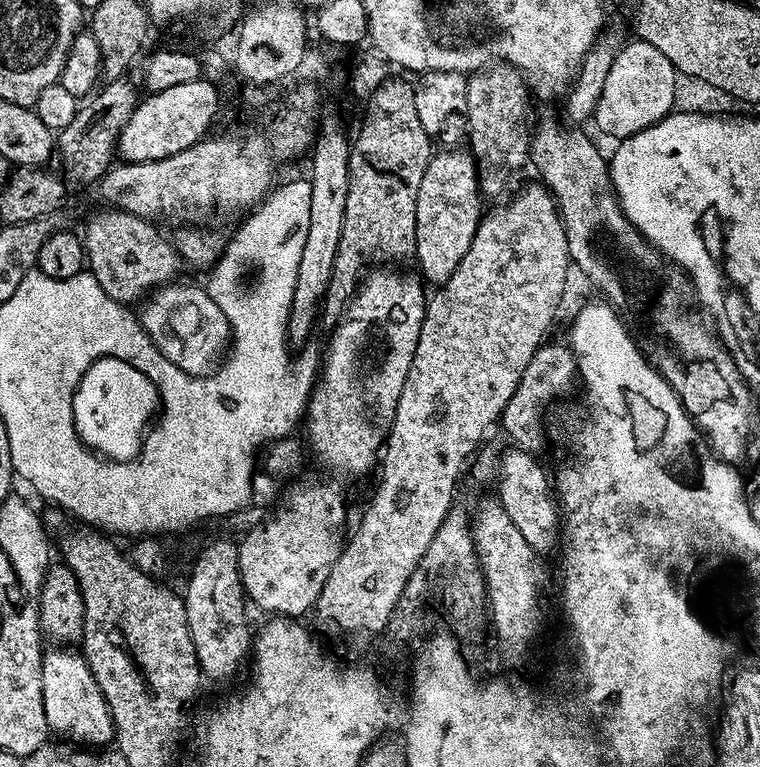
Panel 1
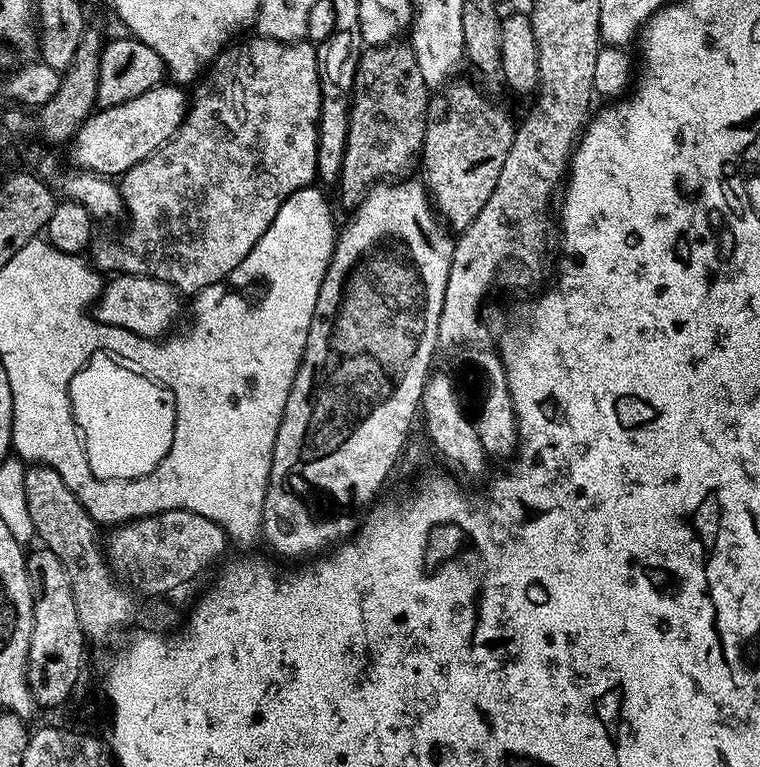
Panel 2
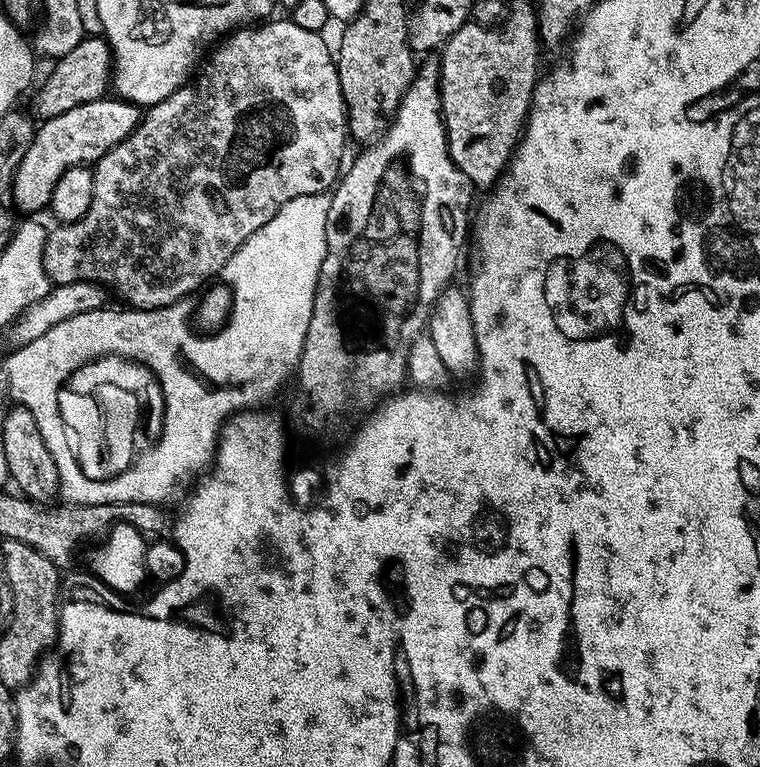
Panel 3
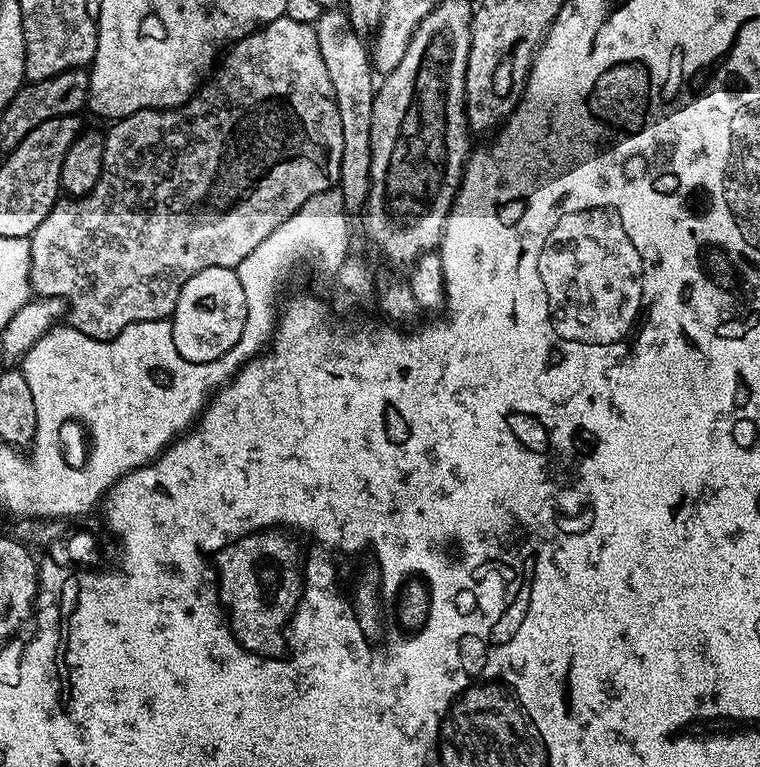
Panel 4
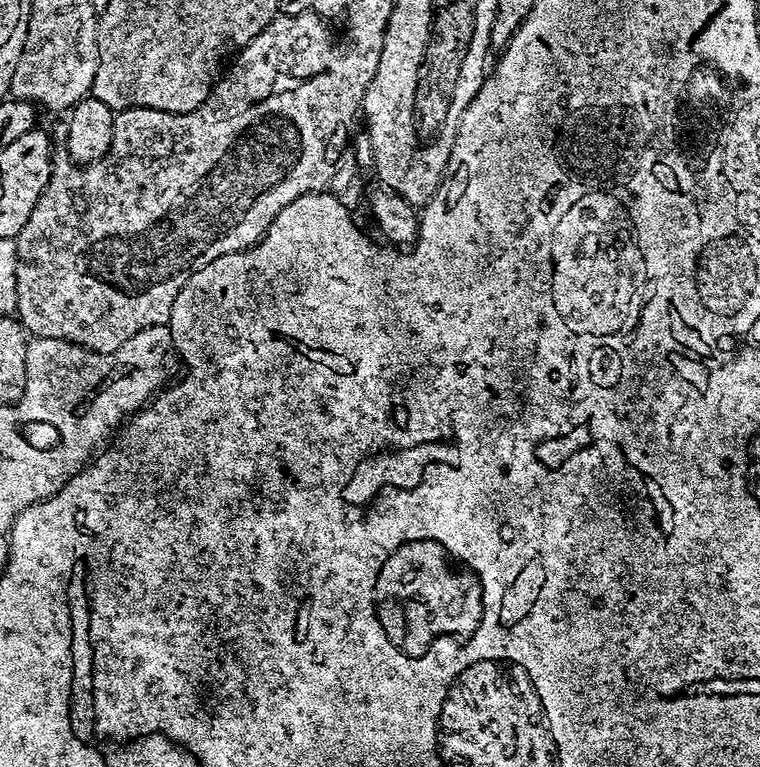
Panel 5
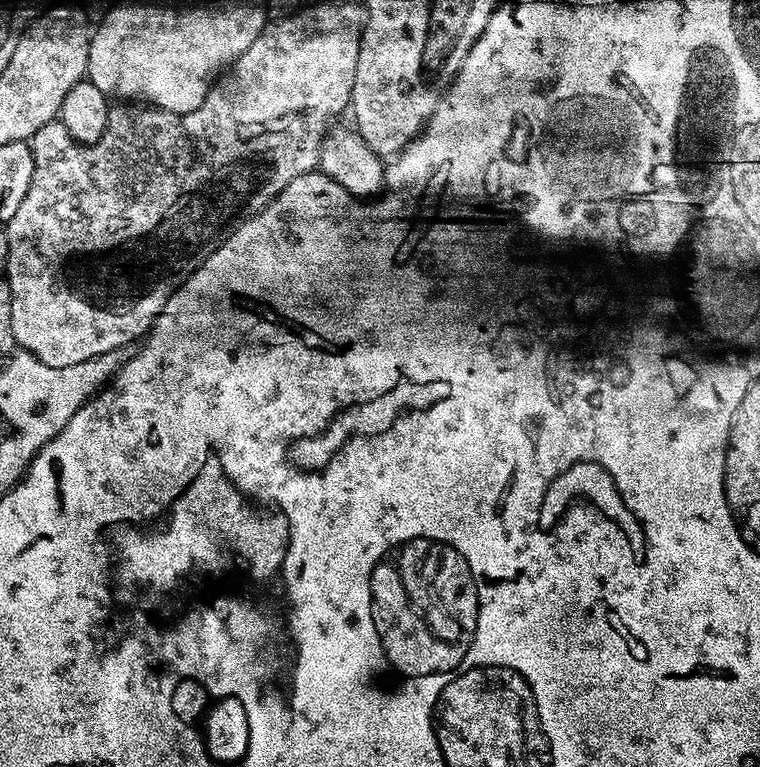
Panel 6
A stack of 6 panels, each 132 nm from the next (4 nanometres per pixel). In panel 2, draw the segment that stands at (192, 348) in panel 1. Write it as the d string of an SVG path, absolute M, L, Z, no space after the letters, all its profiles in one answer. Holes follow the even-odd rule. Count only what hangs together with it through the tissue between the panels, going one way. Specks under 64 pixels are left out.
M116 274L103 285L100 297L96 299L94 305L94 315L103 324L125 328L134 334L145 336L147 340L156 340L167 337L175 329L172 327L180 316L180 300L182 300L181 293L171 284L158 278Z

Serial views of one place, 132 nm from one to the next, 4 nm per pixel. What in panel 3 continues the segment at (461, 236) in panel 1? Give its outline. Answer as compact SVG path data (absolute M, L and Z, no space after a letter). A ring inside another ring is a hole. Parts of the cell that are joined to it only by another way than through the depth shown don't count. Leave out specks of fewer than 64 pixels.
M513 7L499 26L466 23L442 45L443 52L439 63L440 101L444 111L444 129L448 135L448 153L472 185L477 189L491 189L504 175L520 142L541 75L542 41L537 13L533 9L531 12L528 8Z

